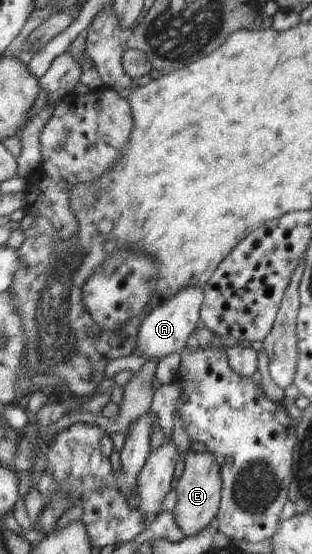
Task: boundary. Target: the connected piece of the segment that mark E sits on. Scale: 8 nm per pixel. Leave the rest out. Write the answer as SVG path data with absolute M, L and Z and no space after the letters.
M190 449L184 454L185 467L176 487L177 504L173 511L175 522L186 536L202 531L214 521L221 500L221 471L215 455L208 450L196 452Z

